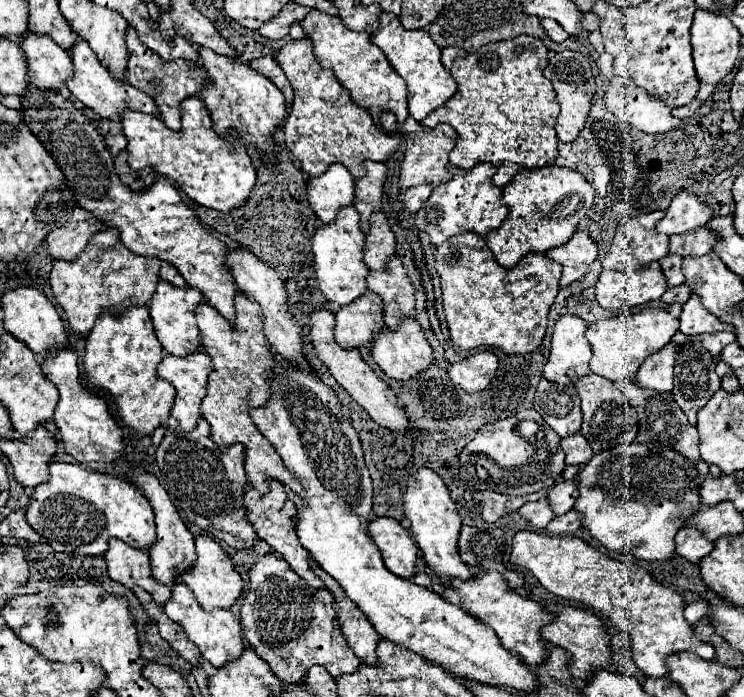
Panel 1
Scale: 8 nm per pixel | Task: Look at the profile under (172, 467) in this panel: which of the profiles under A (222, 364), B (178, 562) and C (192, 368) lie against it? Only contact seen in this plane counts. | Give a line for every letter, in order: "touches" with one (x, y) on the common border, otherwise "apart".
A: touches (228, 446)
B: touches (165, 488)
C: touches (187, 432)

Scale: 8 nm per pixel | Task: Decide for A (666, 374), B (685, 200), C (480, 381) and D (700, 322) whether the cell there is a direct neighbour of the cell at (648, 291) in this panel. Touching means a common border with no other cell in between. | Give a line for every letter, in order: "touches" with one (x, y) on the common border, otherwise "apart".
A: apart
B: apart
C: apart
D: apart

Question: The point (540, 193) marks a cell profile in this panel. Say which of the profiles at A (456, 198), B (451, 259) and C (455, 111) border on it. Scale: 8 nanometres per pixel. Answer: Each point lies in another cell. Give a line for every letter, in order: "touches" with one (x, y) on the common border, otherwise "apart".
A: touches (505, 216)
B: touches (516, 263)
C: touches (524, 169)

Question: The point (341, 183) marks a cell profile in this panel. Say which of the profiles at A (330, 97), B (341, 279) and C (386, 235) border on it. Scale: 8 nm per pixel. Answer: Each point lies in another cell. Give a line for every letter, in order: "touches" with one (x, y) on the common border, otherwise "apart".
A: touches (336, 163)
B: touches (338, 214)
C: apart

